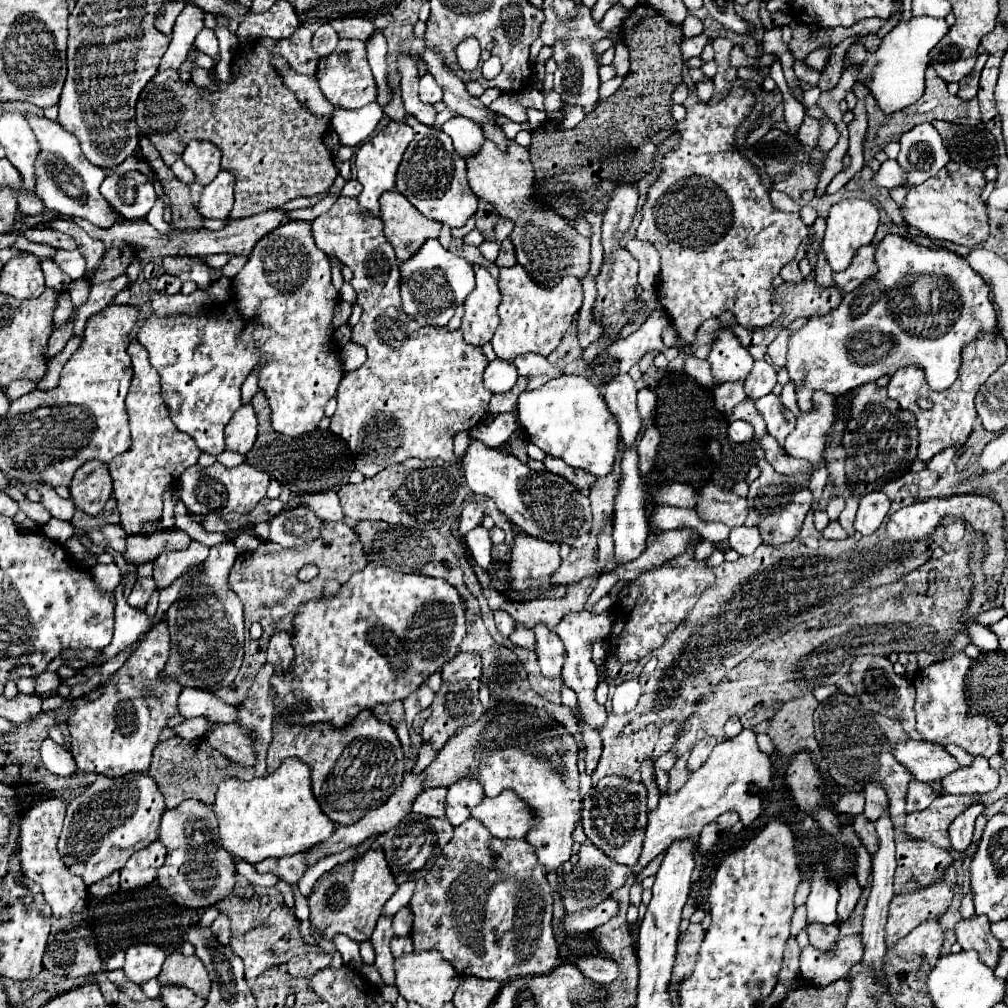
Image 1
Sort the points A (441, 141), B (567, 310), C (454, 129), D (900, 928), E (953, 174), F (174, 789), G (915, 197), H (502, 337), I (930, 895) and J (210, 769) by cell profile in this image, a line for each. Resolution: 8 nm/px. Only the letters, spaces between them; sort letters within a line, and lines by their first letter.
A
B H
C
D I
E G
F J

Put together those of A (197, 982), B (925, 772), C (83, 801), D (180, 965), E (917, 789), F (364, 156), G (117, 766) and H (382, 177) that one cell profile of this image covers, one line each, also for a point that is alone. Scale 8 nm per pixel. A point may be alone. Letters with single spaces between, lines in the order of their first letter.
A D
B
C
E
F H
G

